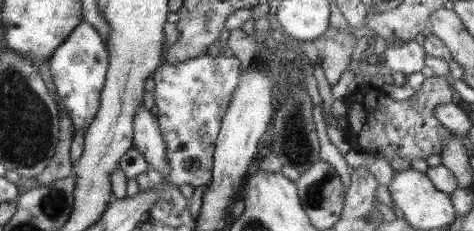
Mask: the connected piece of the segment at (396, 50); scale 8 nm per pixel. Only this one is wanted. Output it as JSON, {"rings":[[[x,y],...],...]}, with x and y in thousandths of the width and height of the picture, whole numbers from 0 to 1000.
{"rings":[[[873,169],[835,186],[810,212],[808,303],[823,316],[842,307],[852,329],[876,316],[895,286],[897,234],[895,212]]]}

